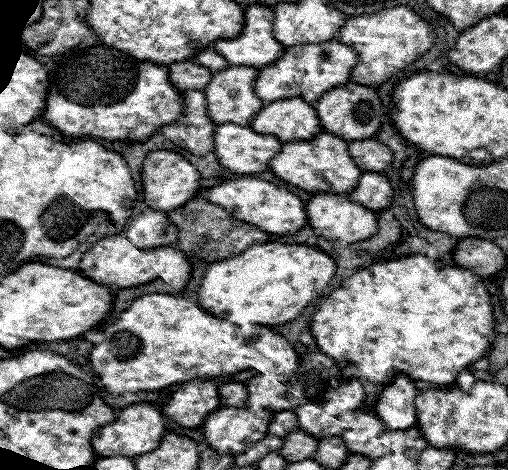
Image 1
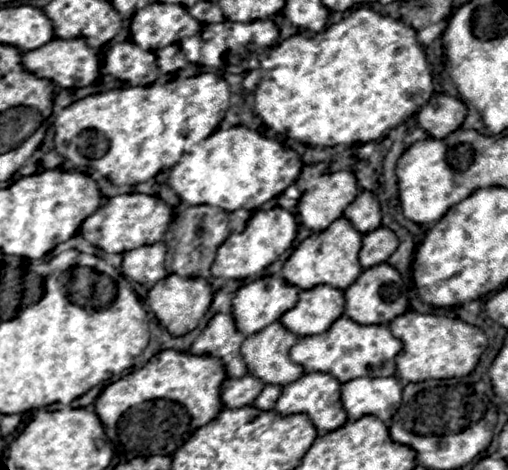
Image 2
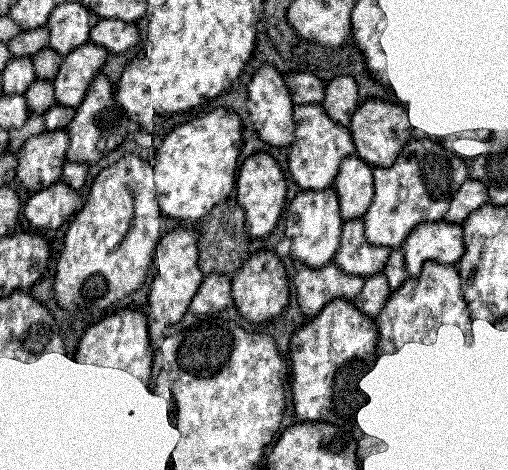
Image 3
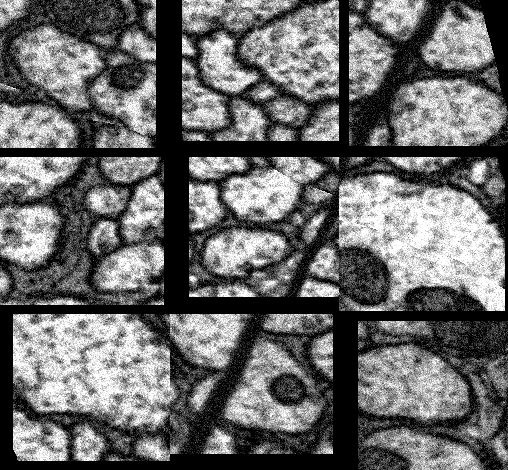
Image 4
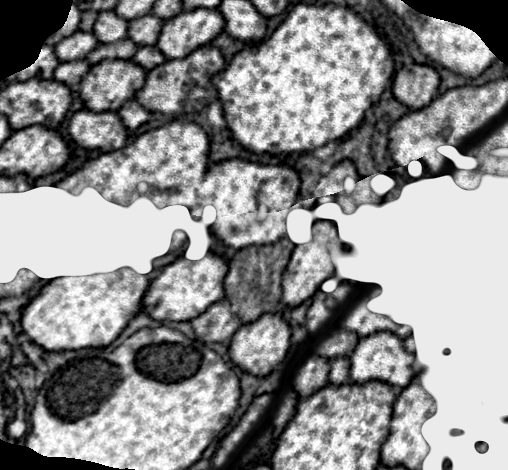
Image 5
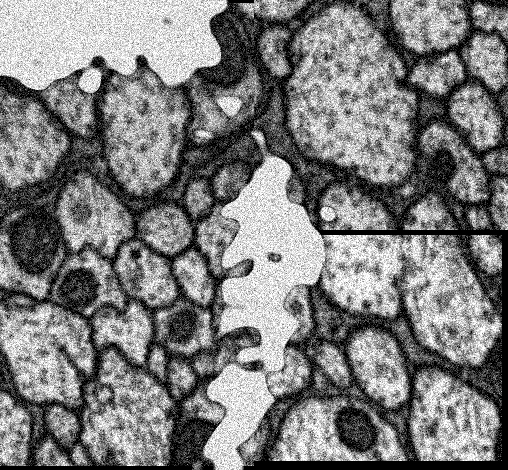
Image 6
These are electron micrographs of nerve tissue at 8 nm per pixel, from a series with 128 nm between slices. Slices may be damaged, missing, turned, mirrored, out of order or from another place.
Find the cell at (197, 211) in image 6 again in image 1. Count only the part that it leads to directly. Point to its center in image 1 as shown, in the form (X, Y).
(370, 155)

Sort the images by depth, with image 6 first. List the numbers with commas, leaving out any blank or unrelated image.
6, 1, 2, 5, 4, 3

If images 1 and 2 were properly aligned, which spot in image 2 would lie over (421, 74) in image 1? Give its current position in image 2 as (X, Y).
(449, 308)

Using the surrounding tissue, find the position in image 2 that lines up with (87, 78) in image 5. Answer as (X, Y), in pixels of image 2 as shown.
(147, 9)

